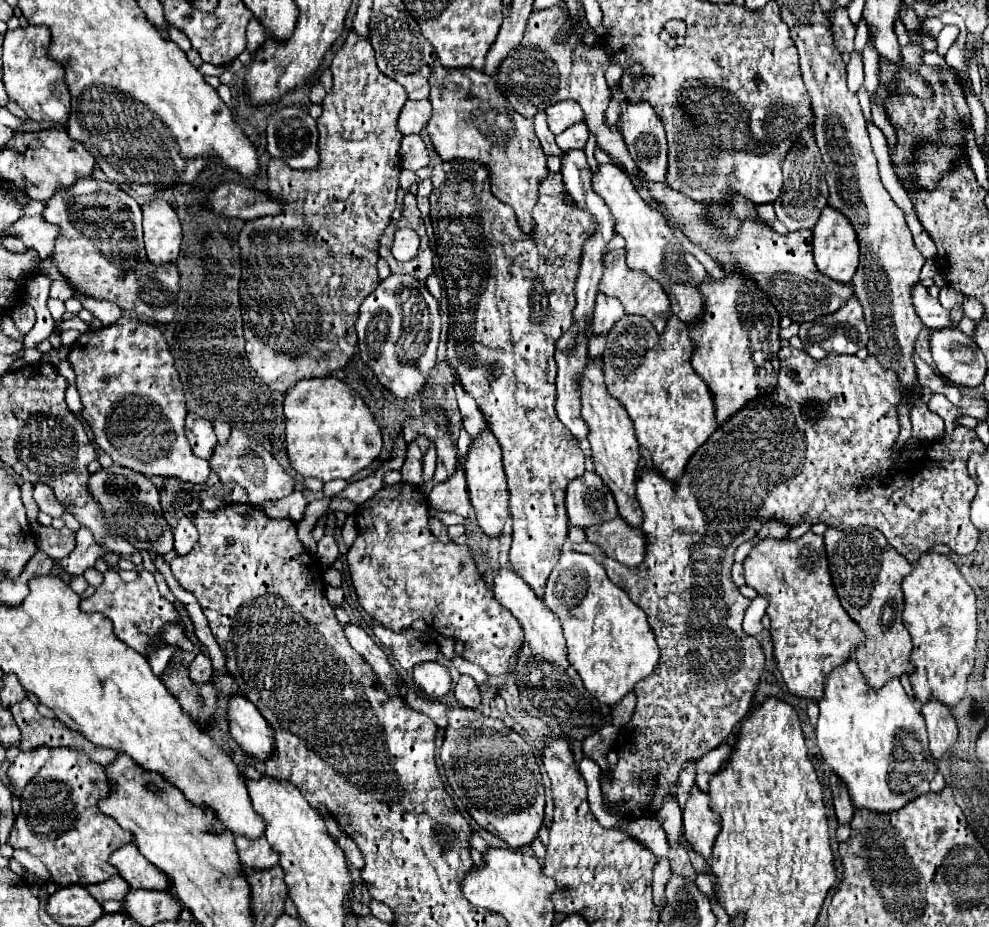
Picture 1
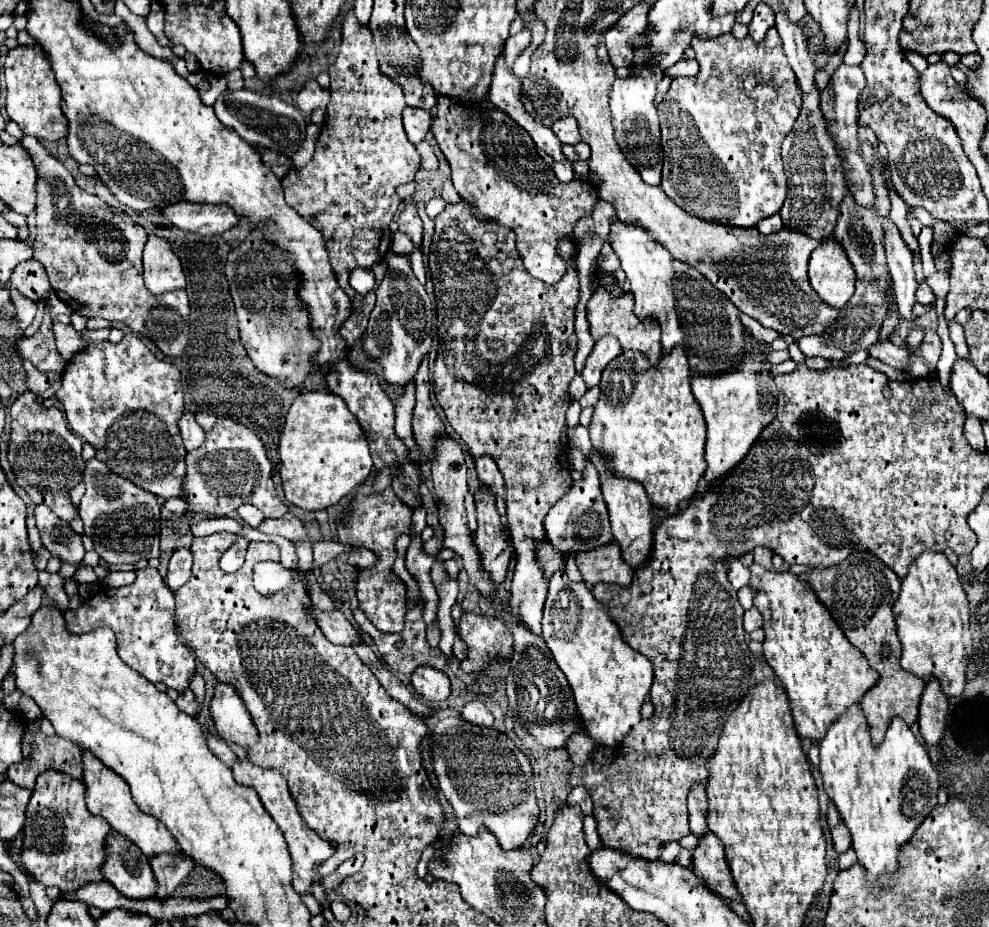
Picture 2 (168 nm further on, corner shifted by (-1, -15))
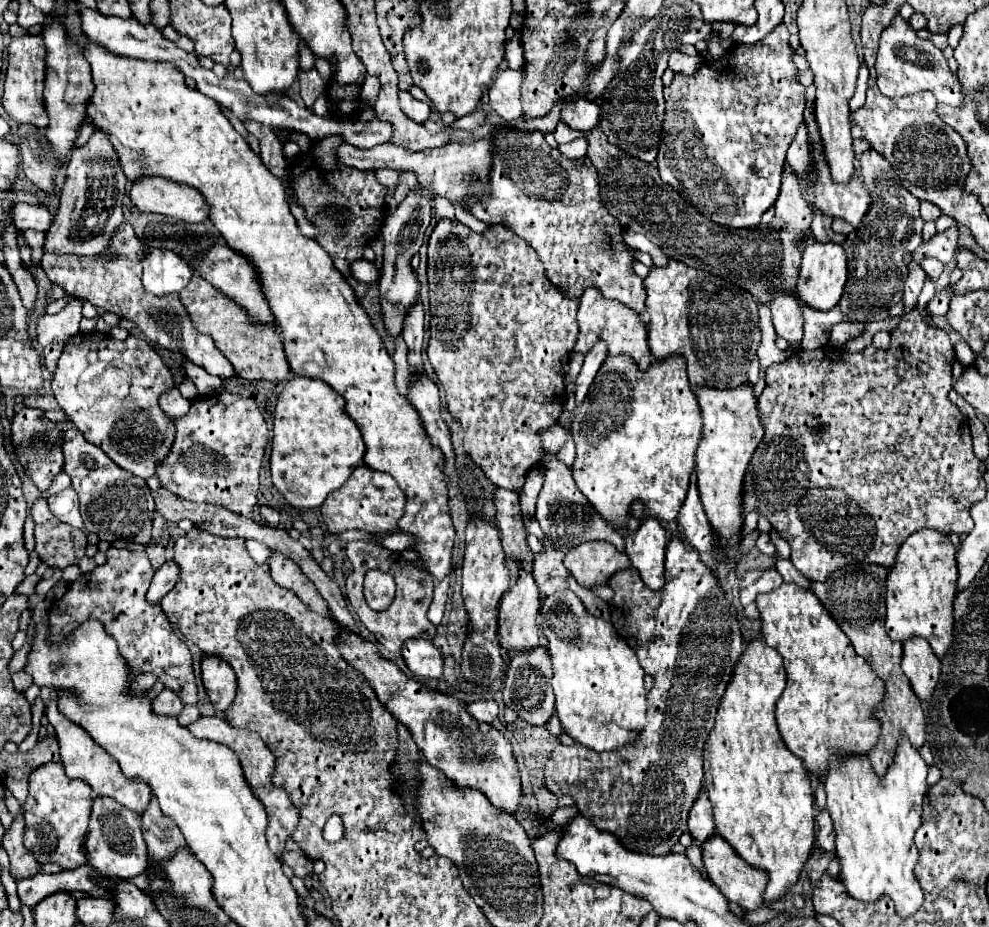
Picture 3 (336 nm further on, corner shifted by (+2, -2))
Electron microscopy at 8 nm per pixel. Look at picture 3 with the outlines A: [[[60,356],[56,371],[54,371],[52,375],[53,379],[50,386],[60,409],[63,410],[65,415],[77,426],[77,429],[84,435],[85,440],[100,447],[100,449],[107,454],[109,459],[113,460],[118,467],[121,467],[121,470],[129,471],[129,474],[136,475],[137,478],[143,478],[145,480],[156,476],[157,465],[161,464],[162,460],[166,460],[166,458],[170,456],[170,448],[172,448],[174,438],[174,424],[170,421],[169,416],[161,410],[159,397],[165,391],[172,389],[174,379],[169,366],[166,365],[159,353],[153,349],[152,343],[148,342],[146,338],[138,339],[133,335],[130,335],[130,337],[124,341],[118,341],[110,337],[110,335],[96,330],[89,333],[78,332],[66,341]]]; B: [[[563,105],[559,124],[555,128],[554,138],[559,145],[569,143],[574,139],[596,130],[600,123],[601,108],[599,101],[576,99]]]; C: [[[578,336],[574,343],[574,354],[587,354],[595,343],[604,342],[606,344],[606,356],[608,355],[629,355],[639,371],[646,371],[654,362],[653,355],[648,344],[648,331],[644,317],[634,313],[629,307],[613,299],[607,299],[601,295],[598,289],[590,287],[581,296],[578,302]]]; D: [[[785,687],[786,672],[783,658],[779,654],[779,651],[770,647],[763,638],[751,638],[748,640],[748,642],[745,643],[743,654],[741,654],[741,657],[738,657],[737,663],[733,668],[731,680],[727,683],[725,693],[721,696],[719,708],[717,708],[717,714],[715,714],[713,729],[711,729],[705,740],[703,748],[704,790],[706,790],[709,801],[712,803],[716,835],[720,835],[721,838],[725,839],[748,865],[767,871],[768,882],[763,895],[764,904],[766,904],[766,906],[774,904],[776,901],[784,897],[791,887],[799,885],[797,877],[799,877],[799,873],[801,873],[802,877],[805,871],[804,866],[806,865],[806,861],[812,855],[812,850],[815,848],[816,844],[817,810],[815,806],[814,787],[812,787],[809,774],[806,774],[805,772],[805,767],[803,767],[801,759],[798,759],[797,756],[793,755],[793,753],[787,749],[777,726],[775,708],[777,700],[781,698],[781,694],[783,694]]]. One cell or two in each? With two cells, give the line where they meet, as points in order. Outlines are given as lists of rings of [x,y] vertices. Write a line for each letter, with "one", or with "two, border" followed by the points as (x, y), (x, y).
A: one
B: two, border (560, 120), (572, 127), (584, 134)
C: one
D: one

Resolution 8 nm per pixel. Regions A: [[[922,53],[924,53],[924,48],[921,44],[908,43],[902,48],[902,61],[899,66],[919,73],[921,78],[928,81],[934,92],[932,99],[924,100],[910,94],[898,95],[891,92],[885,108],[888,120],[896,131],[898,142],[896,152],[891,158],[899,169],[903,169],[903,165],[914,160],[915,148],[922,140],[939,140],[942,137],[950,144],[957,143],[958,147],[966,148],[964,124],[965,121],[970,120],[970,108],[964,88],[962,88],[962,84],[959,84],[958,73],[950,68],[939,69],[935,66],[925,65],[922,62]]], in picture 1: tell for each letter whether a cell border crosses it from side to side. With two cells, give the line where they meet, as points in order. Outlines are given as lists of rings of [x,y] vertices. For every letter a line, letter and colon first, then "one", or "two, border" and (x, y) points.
A: one

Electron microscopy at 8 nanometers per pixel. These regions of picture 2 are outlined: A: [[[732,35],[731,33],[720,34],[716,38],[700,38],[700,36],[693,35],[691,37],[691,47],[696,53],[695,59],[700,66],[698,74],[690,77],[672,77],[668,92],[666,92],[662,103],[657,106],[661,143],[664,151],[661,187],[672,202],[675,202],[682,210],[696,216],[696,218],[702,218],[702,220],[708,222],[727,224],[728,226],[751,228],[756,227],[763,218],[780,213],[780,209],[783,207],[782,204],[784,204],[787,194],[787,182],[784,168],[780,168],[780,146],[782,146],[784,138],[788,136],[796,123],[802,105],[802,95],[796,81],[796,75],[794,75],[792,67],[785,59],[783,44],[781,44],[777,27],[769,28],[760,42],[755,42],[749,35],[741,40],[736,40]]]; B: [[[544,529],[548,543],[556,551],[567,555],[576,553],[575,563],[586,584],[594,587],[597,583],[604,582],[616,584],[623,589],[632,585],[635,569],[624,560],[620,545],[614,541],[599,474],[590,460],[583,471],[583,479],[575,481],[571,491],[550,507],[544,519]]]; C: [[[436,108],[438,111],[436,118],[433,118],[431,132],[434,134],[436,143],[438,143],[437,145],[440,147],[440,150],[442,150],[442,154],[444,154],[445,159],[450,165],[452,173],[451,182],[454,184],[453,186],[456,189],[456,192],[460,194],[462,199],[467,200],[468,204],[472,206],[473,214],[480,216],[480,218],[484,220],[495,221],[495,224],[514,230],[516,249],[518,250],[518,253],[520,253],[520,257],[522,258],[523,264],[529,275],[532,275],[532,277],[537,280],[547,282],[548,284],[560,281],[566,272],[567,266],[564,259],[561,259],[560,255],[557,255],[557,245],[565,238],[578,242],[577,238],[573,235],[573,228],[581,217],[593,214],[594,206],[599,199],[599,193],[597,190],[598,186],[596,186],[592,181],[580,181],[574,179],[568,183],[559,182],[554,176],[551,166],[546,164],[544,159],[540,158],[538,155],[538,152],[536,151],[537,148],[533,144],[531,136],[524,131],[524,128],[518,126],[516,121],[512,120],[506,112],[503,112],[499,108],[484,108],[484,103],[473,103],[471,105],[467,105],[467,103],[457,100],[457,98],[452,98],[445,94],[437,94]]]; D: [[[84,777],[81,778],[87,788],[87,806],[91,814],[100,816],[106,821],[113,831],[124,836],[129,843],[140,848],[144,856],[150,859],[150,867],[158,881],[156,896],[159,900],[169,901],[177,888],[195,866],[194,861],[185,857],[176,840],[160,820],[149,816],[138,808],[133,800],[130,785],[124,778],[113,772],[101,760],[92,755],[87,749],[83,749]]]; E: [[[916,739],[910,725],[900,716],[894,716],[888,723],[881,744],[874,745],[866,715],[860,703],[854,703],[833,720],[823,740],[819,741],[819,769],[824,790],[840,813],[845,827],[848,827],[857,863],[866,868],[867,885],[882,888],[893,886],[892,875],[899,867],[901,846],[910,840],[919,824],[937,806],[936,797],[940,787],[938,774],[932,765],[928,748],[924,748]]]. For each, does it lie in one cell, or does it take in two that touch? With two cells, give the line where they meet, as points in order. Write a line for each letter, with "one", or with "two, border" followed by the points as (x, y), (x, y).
A: one
B: two, border (613, 541), (594, 547), (576, 553)
C: one
D: two, border (184, 857), (161, 854), (150, 859)
E: one

